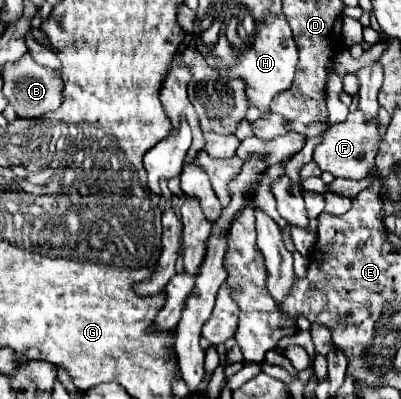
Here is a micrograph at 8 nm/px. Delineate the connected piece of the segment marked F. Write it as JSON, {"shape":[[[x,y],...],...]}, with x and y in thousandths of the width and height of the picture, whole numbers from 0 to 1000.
{"shape":[[[873,281],[868,301],[853,311],[828,311],[783,366],[783,406],[803,431],[823,431],[838,446],[878,446],[898,451],[913,446],[913,426],[933,416],[933,391],[943,376],[943,316],[938,306],[913,311],[903,281]]]}

